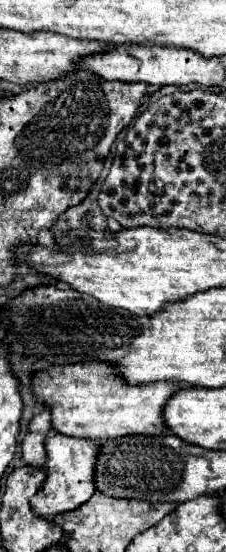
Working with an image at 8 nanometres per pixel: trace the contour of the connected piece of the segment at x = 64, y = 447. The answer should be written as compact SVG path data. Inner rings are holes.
M55 432L45 440L45 452L47 452L47 462L45 462L47 476L41 490L31 498L31 510L39 518L71 512L81 504L85 504L95 494L95 488L91 488L91 460L95 460L93 440L67 438Z

